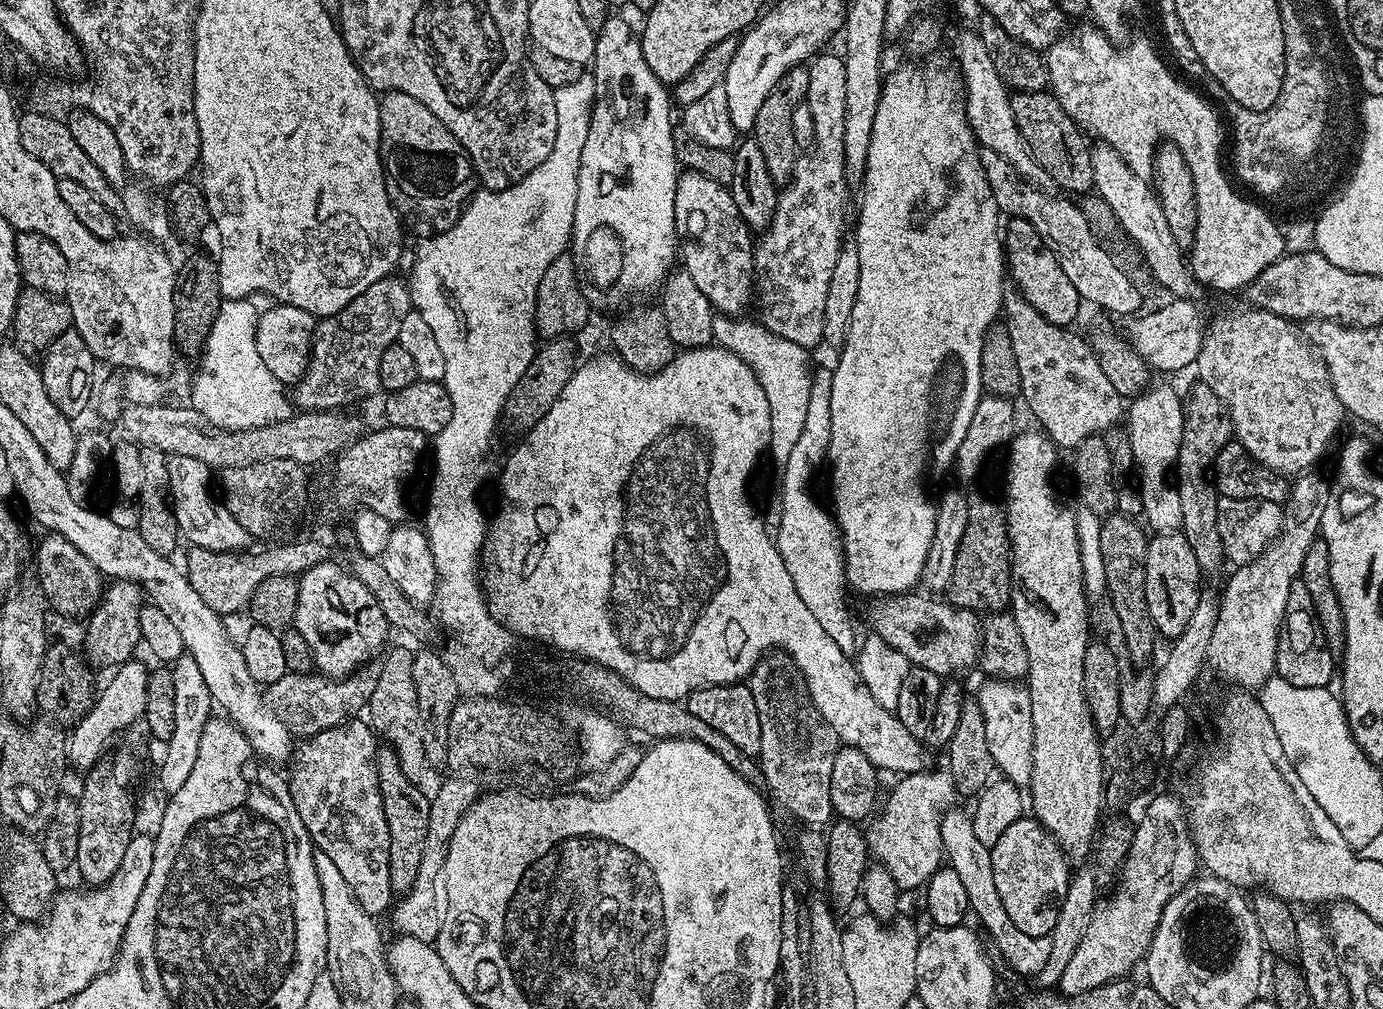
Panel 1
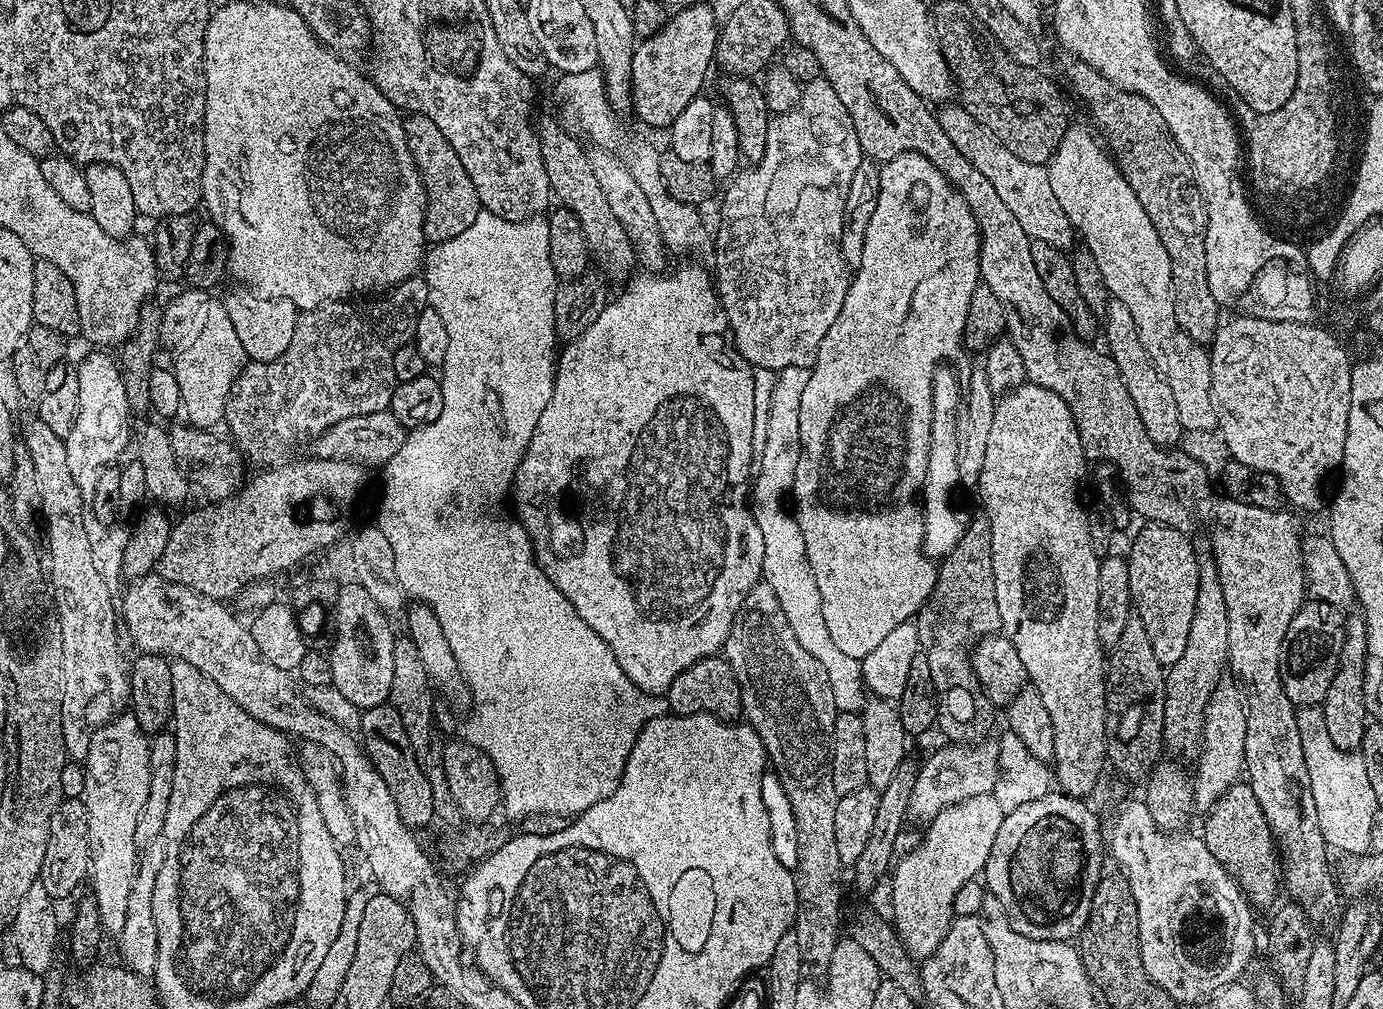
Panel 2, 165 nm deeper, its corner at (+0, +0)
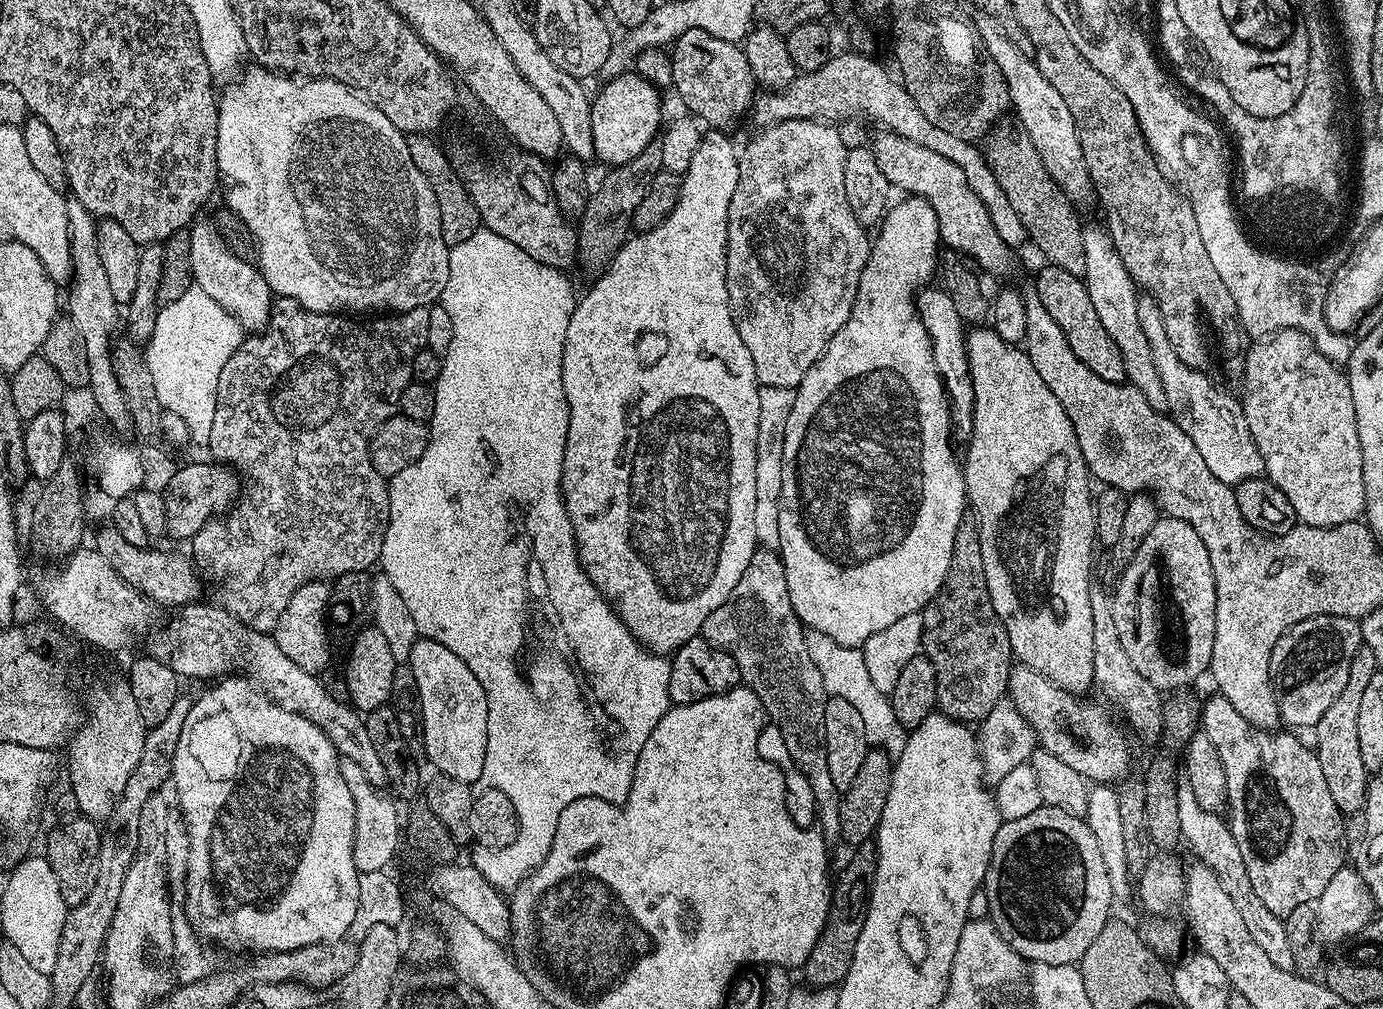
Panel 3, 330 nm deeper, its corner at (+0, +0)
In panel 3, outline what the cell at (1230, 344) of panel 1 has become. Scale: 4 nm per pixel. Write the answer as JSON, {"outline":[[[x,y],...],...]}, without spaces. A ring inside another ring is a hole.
{"outline":[[[1287,328],[1253,344],[1256,345],[1253,348],[1251,345],[1244,357],[1244,375],[1242,377],[1244,396],[1242,395],[1242,403],[1246,414],[1246,426],[1250,426],[1254,446],[1258,450],[1258,454],[1262,454],[1267,479],[1271,480],[1274,486],[1278,486],[1278,490],[1282,490],[1282,494],[1286,494],[1286,498],[1290,498],[1290,506],[1294,506],[1294,514],[1301,524],[1329,528],[1330,526],[1338,526],[1342,522],[1359,519],[1365,508],[1365,480],[1362,478],[1361,443],[1358,442],[1357,415],[1354,414],[1353,392],[1350,390],[1348,377],[1342,371],[1341,365],[1321,354],[1316,349],[1316,343],[1312,341],[1312,337],[1307,336],[1305,332],[1298,331],[1297,328]]]}

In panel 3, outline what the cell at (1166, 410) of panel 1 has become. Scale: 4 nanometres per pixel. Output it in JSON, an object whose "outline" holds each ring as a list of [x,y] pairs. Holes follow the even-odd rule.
{"outline":[[[1085,223],[1083,225],[1083,249],[1086,252],[1086,268],[1082,277],[1086,290],[1090,294],[1090,302],[1098,313],[1102,326],[1106,326],[1106,334],[1114,338],[1114,346],[1122,354],[1124,375],[1127,383],[1133,384],[1154,406],[1156,412],[1167,413],[1166,390],[1162,390],[1162,378],[1158,378],[1158,366],[1154,366],[1154,354],[1150,350],[1150,342],[1146,338],[1146,330],[1142,330],[1142,322],[1138,322],[1138,285],[1126,270],[1116,248],[1116,241],[1107,227]]]}

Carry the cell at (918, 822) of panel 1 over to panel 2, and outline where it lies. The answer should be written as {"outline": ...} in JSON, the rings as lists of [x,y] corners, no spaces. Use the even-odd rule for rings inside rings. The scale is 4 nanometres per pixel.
{"outline":[[[985,738],[971,744],[957,744],[955,742],[945,743],[945,748],[940,748],[928,761],[920,764],[920,773],[914,782],[914,794],[910,794],[910,806],[908,807],[908,820],[932,821],[943,808],[949,804],[960,804],[975,796],[986,796],[992,793],[996,785],[996,779],[1000,773],[998,766],[999,743],[995,739]]]}

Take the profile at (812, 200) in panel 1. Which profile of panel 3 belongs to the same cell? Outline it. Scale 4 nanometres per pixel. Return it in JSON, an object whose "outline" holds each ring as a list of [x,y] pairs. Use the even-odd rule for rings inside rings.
{"outline":[[[787,120],[772,124],[768,128],[757,131],[757,136],[739,153],[740,173],[738,174],[738,190],[734,190],[734,198],[730,198],[730,214],[728,215],[728,237],[726,238],[726,290],[730,298],[730,310],[734,318],[734,326],[738,326],[738,334],[742,342],[746,342],[746,350],[750,350],[750,358],[754,358],[756,379],[763,386],[782,386],[795,389],[806,378],[810,366],[818,362],[818,358],[828,344],[846,326],[846,318],[850,318],[850,310],[854,310],[854,298],[858,294],[858,282],[862,278],[862,270],[868,261],[870,236],[867,236],[865,225],[858,223],[850,210],[850,202],[846,202],[846,154],[848,148],[840,137],[839,127],[823,120]]]}

